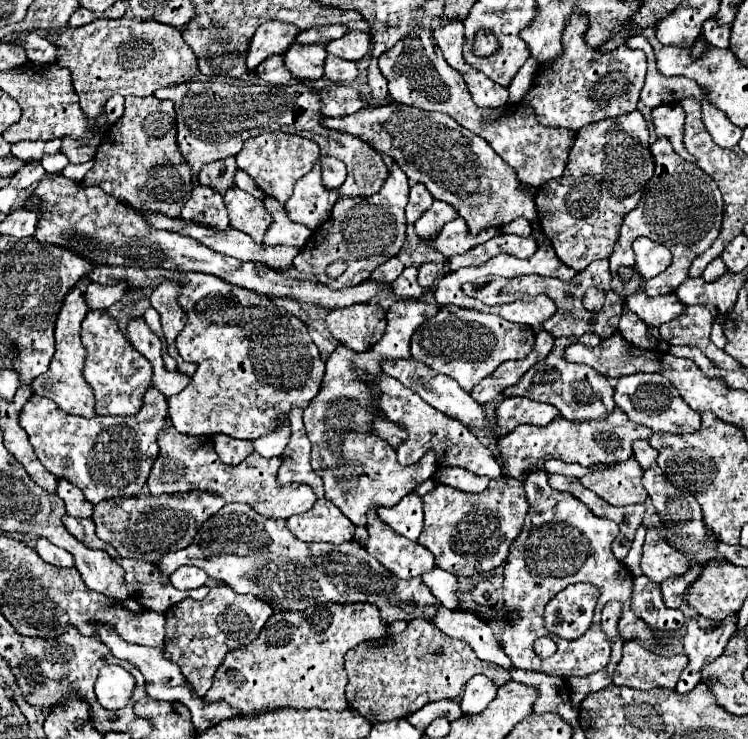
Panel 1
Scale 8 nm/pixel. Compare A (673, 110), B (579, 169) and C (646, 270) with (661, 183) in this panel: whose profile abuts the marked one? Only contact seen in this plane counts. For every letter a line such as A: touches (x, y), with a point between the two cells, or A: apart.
A: touches (675, 151)
B: touches (638, 200)
C: touches (654, 241)

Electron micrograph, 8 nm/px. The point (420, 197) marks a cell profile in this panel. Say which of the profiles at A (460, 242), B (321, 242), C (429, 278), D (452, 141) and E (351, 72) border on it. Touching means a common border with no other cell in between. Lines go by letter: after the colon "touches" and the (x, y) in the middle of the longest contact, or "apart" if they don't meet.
A: apart
B: touches (406, 206)
C: apart
D: touches (427, 189)
E: apart

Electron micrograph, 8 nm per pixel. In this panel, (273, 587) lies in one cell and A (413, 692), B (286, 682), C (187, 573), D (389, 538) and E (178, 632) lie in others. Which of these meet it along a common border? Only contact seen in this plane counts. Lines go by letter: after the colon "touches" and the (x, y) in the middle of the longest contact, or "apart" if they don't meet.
A: touches (459, 638)
B: touches (339, 604)
C: touches (190, 565)
D: touches (388, 569)
E: touches (249, 596)

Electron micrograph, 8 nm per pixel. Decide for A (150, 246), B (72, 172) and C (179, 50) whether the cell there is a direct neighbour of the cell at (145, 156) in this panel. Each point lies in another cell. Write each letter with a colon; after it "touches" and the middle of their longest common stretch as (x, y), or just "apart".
A: touches (111, 195)
B: touches (88, 170)
C: touches (139, 96)

